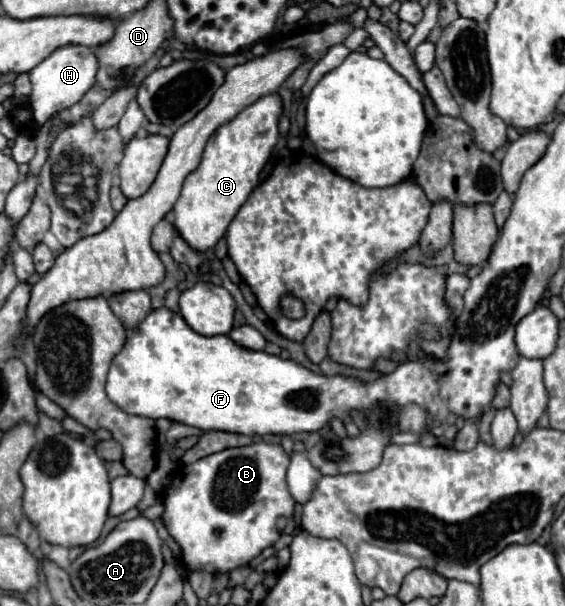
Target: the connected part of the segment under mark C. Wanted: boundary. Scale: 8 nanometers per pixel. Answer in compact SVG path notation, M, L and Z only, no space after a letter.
M270 93L242 109L232 121L220 125L208 139L200 165L184 179L182 193L174 205L174 227L192 249L206 251L226 233L230 221L256 187L260 171L270 159L278 141L280 115L282 97L278 93Z

